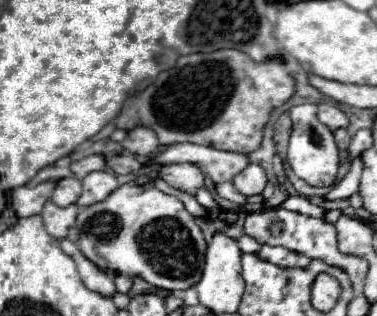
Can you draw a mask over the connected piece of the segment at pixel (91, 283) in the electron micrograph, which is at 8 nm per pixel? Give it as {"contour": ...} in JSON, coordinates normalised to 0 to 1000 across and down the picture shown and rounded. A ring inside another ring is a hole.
{"contour":[[[180,753],[159,759],[159,778],[164,778],[164,791],[170,791],[180,810],[196,816],[196,829],[202,829],[202,842],[207,842],[207,867],[212,867],[218,892],[223,892],[239,918],[265,924],[265,930],[276,930],[276,937],[297,937],[297,930],[302,930],[308,905],[302,905],[302,886],[297,886],[292,867],[281,867],[281,861],[265,854],[249,829],[239,829],[239,823],[212,797],[212,785],[207,785],[196,766],[186,766]]]}

